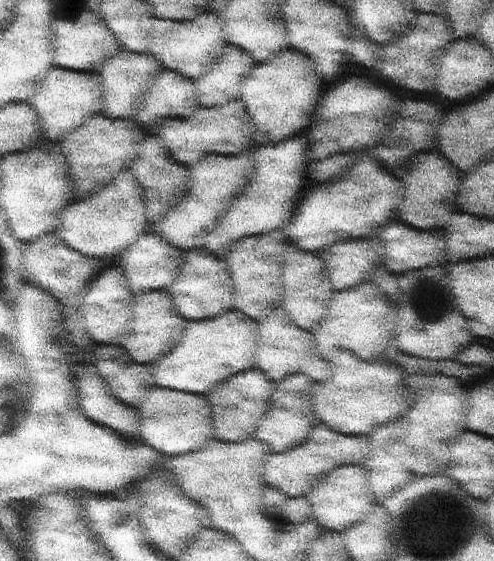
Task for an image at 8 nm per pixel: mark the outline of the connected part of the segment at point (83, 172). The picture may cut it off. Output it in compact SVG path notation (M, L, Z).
M91 118L89 122L85 122L85 126L78 126L66 136L66 140L62 143L61 153L65 154L65 160L69 162L70 178L73 178L73 200L85 198L89 194L99 194L105 184L115 182L119 178L119 174L125 168L131 168L131 164L135 162L137 154L139 154L139 144L136 139L147 136L148 131L143 128L143 134L140 135L138 124L133 118L115 119L115 118Z

